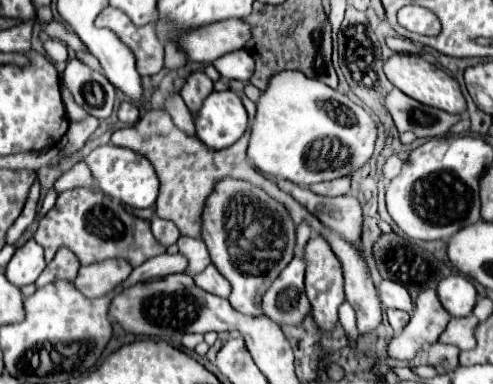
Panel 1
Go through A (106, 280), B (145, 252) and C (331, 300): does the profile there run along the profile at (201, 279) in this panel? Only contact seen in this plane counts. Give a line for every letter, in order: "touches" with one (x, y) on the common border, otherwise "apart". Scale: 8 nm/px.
A: apart
B: apart
C: apart

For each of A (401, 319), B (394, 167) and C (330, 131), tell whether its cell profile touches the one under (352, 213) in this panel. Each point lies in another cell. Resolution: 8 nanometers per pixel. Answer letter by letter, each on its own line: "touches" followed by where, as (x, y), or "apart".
A: apart
B: apart
C: touches (292, 182)

